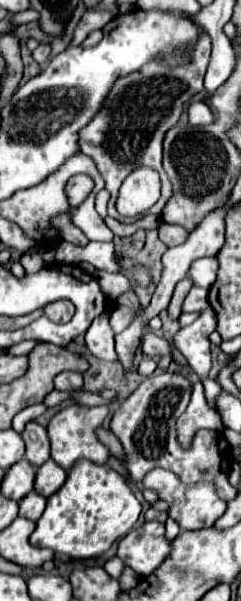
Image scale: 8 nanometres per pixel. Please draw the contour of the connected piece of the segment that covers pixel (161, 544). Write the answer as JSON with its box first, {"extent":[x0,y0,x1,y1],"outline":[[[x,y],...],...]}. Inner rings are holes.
{"extent":[118,521,172,577],"outline":[[[148,521],[120,539],[118,557],[124,565],[146,577],[170,555],[170,549],[172,541],[164,535],[164,523]]]}

